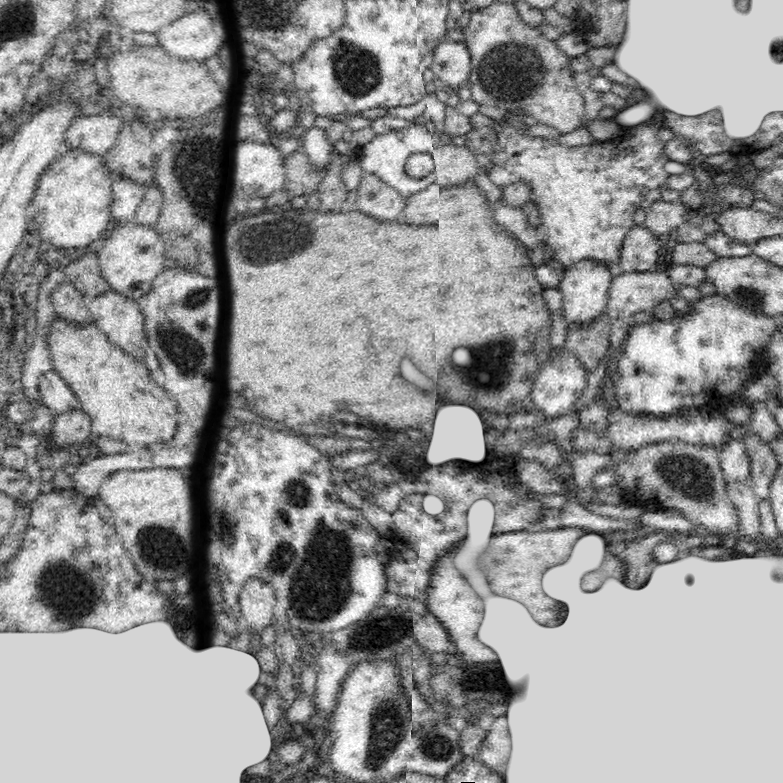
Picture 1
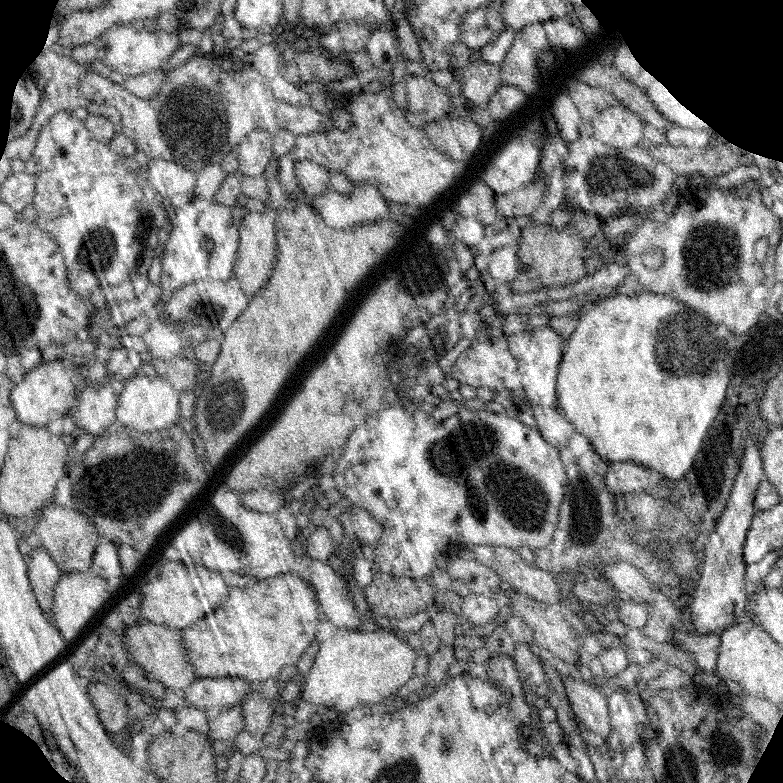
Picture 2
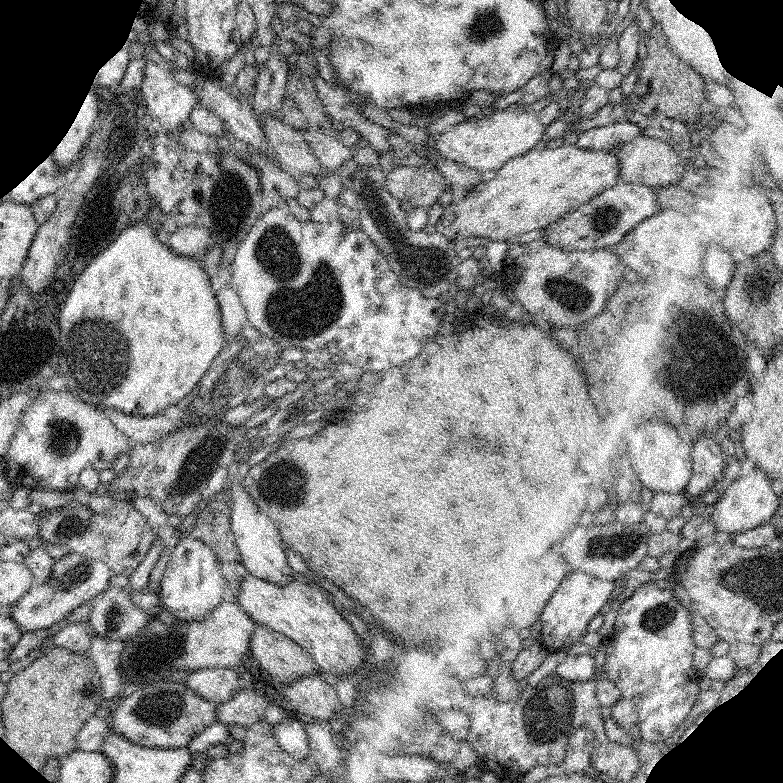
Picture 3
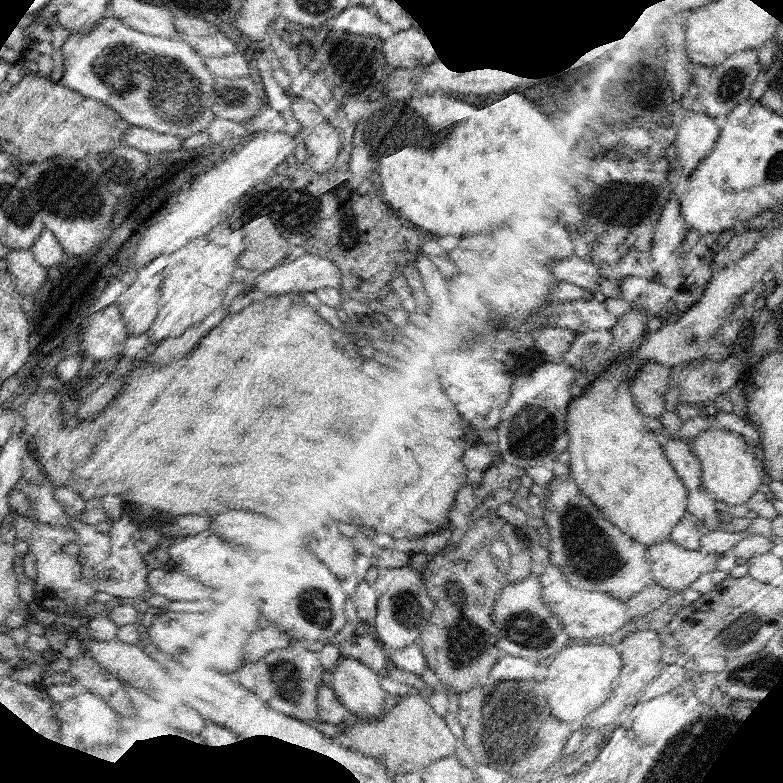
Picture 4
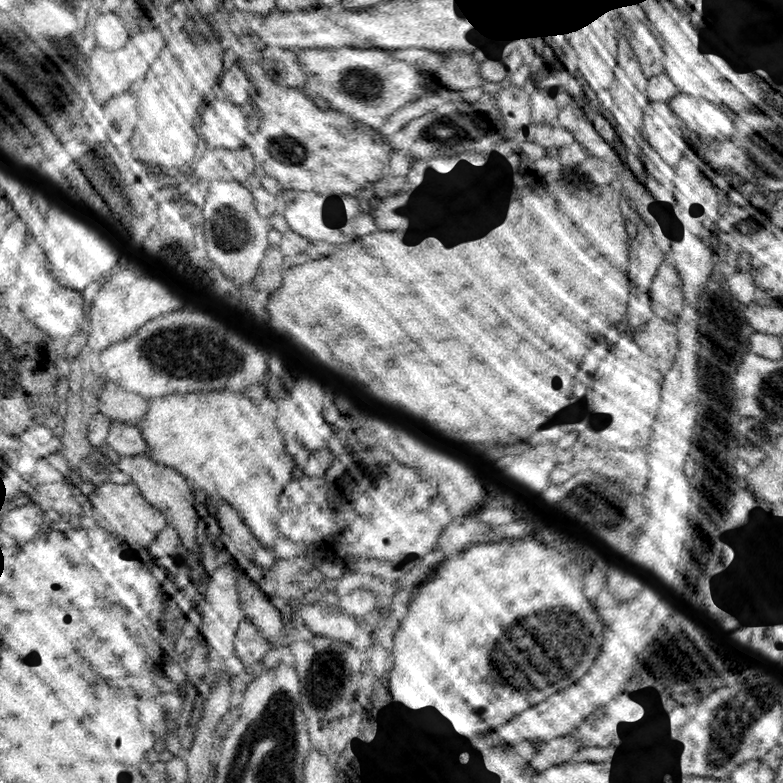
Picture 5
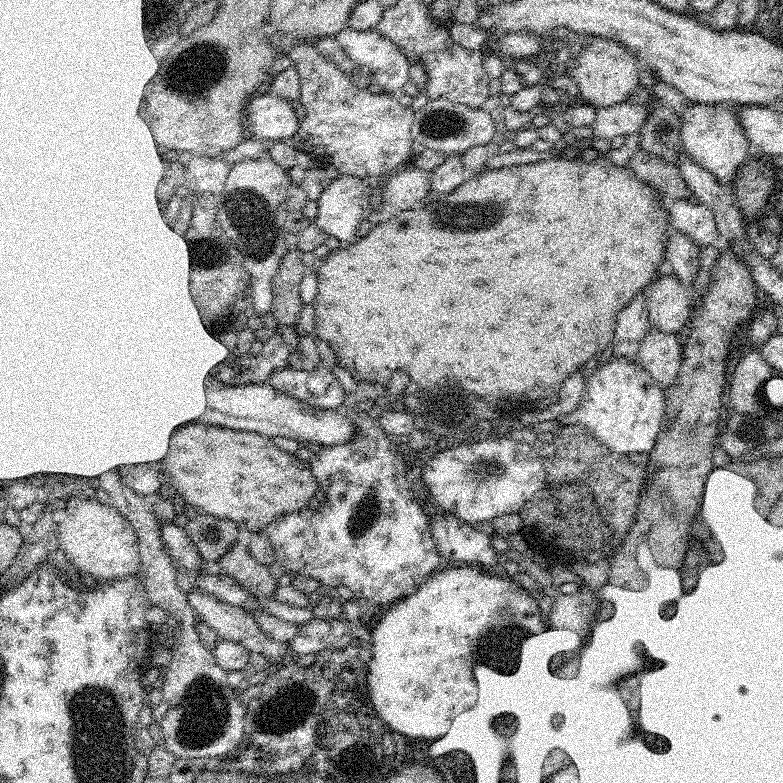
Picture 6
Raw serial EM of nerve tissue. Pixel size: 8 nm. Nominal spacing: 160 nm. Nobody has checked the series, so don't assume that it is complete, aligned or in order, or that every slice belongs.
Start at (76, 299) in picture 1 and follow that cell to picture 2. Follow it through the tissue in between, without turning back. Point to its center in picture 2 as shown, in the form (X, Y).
(157, 649)

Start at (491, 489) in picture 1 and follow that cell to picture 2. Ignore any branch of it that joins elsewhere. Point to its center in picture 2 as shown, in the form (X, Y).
(526, 363)

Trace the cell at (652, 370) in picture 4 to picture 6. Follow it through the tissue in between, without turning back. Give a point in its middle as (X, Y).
(240, 563)

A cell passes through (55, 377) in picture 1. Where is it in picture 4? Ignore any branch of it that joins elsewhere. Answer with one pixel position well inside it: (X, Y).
(685, 532)

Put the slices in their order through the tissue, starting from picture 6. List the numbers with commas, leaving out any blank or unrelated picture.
6, 5, 4, 3, 2, 1

